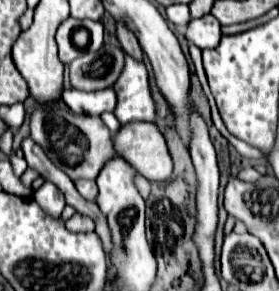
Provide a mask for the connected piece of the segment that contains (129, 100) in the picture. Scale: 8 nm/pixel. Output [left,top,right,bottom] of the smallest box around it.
[112,55,156,125]

